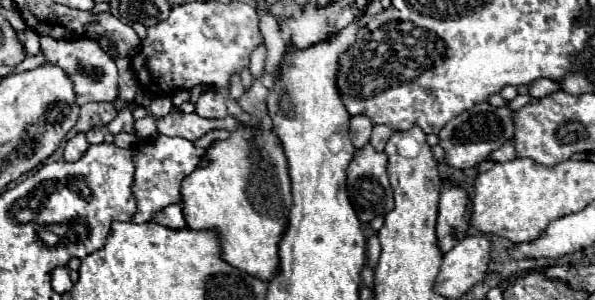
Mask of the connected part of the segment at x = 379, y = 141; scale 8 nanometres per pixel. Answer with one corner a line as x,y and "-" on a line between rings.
373,126
373,132
371,132
371,146
377,150
377,152
383,152
383,148
385,148
385,144
387,144
387,140
389,140
389,136
393,134
393,130
391,128
387,128
387,126

